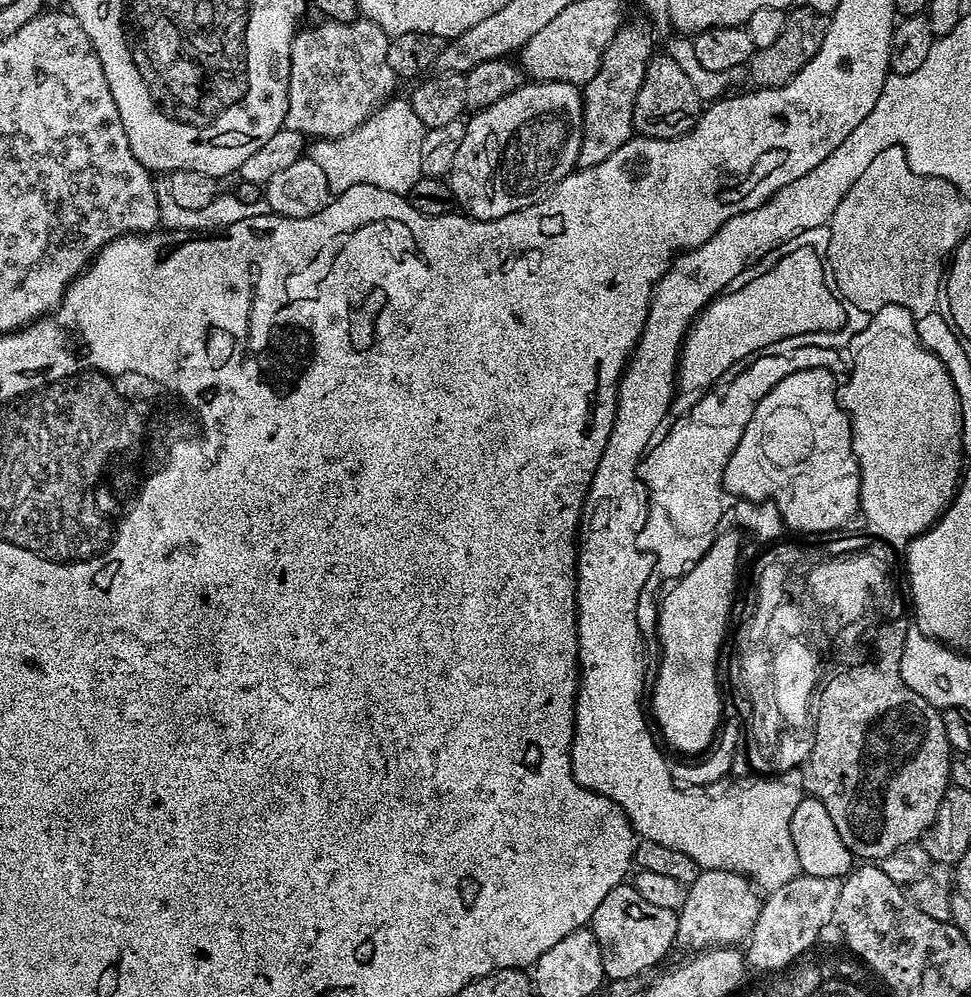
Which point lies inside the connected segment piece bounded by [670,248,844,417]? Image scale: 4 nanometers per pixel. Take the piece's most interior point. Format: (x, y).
(784, 308)

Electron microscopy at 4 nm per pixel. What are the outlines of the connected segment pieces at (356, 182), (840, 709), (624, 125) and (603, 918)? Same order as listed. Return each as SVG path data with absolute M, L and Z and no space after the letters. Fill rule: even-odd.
M389 98L350 134L336 140L313 139L307 145L307 159L318 162L326 174L326 186L334 194L350 190L350 186L378 186L378 190L390 190L407 194L410 186L421 178L422 138L425 126L422 118L414 114L407 99Z
M884 622L879 625L879 628L880 633L876 636L872 657L865 664L853 663L851 666L837 671L835 678L829 680L820 689L820 704L816 708L816 733L811 738L812 754L808 762L810 764L806 768L806 776L802 778L803 791L823 802L826 811L830 814L830 819L834 822L834 826L842 838L842 842L846 842L853 857L864 862L881 862L900 847L915 844L923 837L928 827L934 822L934 818L938 814L938 806L942 806L942 798L950 787L950 758L954 751L946 738L946 726L941 709L926 702L926 698L922 698L922 694L914 694L914 690L910 690L910 686L906 686L906 682L902 682L900 663L902 662L905 625L900 625L900 622Z
M636 20L633 24L625 23L621 27L604 52L602 62L598 66L598 74L594 74L594 78L590 78L590 82L583 85L584 137L576 159L580 168L598 166L598 162L606 162L606 158L610 158L614 150L622 147L627 140L633 139L634 98L638 98L642 78L646 78L648 63L654 55L653 29L644 20L643 22Z
M625 882L618 886L614 886L614 890L610 890L610 894L606 894L606 898L602 898L602 903L599 904L598 910L594 910L594 914L590 921L590 927L594 934L594 938L598 938L598 946L602 950L602 970L604 971L605 977L607 977L609 981L634 980L643 977L645 975L643 972L650 971L659 960L666 959L668 951L670 951L671 948L674 948L674 945L676 944L676 935L678 934L678 915L675 912L666 910L663 906L653 906L651 902L646 902L646 898L642 898L642 896L632 888L631 883Z

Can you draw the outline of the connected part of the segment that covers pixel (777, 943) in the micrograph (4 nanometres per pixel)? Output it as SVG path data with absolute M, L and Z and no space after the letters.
M798 875L786 886L775 888L773 892L763 897L758 922L754 926L750 939L746 944L746 964L749 969L760 974L775 974L797 963L800 956L812 943L820 940L820 931L826 926L830 914L834 914L834 905L838 902L841 881L834 878L814 878L813 876Z

